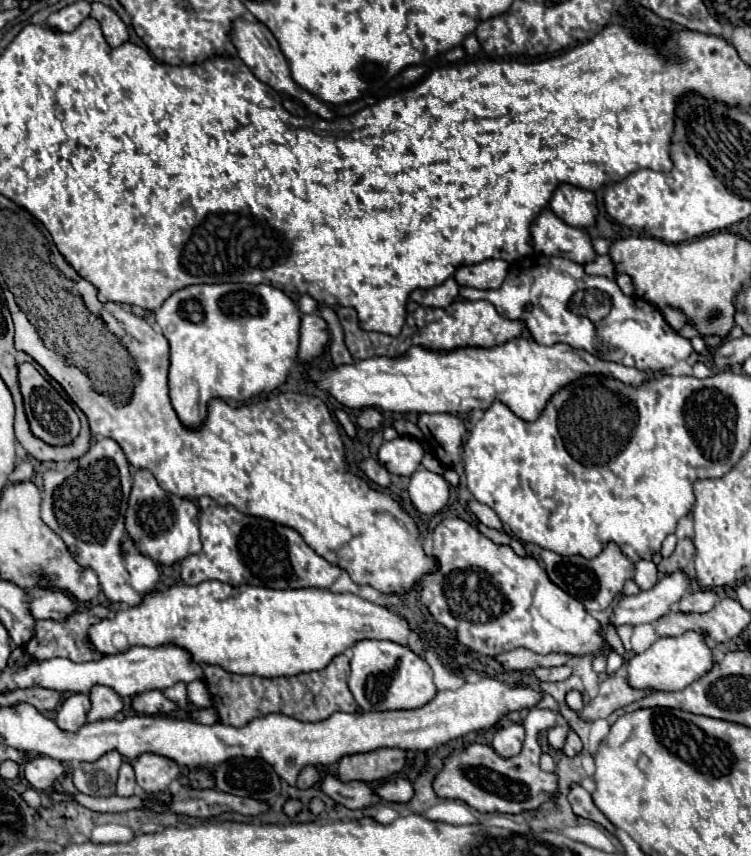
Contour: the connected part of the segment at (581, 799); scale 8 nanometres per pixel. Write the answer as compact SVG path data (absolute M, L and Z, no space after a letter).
M572 785L568 799L570 799L572 809L574 809L574 813L576 813L578 817L590 819L590 821L602 825L606 831L614 833L616 827L604 817L604 813L600 813L600 809L596 809L596 805L594 805L594 801L592 801L592 795L590 795L586 789L582 789L580 785Z

